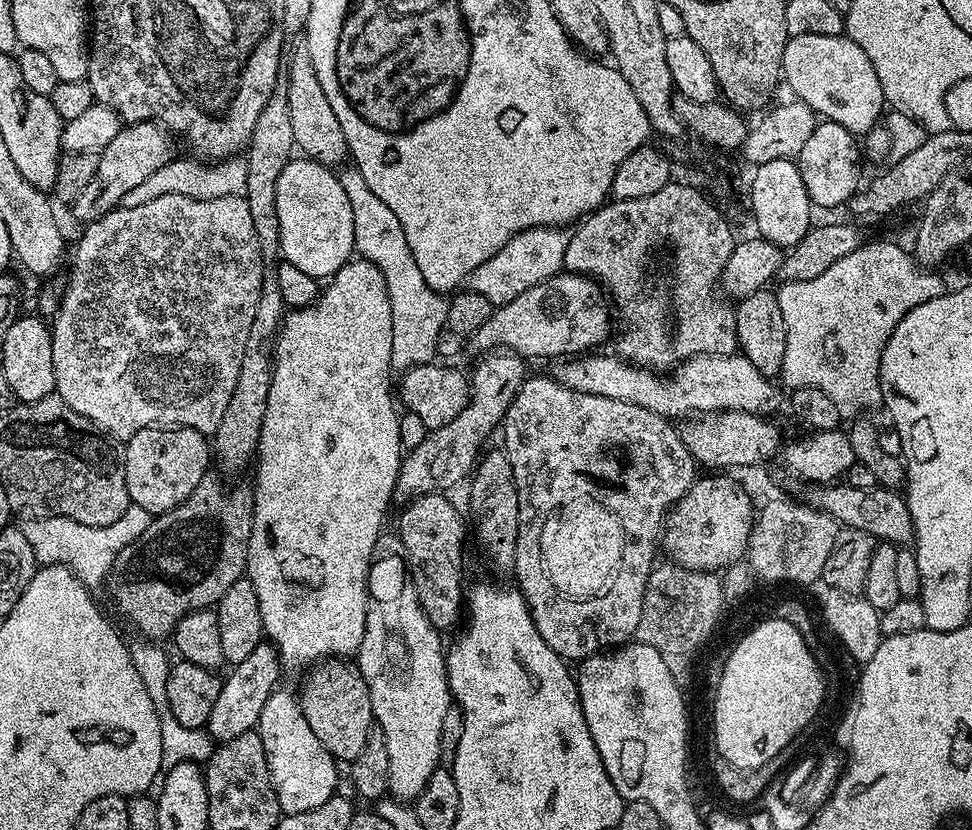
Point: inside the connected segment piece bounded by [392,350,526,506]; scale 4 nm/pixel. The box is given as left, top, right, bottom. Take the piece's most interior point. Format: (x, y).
(448, 455)

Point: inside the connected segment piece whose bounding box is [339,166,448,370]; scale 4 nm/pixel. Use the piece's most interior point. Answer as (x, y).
(418, 315)

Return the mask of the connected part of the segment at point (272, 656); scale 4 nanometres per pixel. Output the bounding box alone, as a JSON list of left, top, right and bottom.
[206,642,282,742]

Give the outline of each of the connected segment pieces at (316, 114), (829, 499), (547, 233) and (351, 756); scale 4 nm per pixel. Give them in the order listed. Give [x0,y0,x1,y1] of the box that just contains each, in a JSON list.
[[286,43,349,169],[811,482,913,546],[466,227,570,306],[298,658,374,761]]

